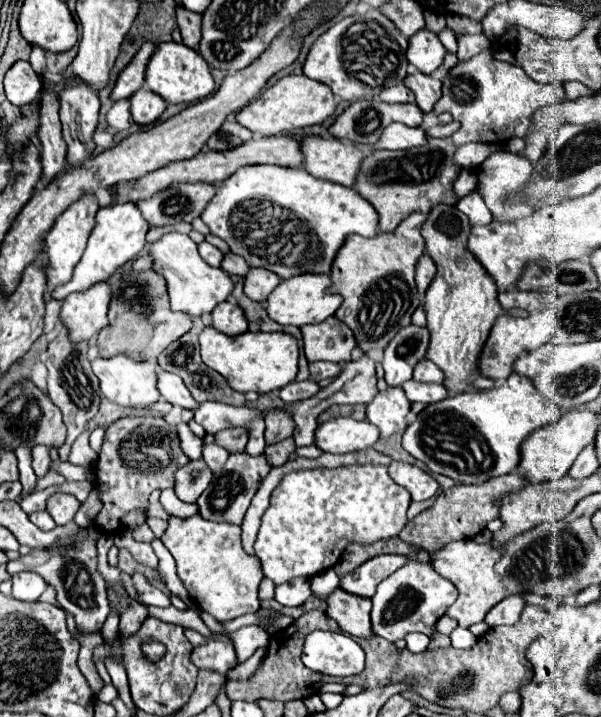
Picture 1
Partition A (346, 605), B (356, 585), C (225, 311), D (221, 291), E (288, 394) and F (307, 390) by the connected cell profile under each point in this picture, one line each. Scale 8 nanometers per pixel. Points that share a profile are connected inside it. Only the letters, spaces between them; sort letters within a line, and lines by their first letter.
A
B
C
D
E F

